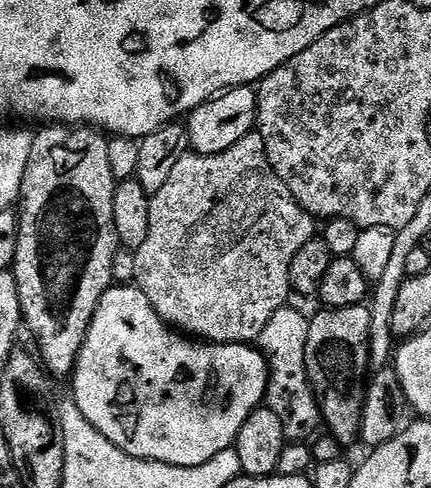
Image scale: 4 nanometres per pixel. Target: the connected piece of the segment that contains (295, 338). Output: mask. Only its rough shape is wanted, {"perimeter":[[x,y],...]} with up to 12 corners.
{"perimeter":[[273,314],[256,344],[265,405],[287,441],[322,421],[306,368],[309,317]]}

